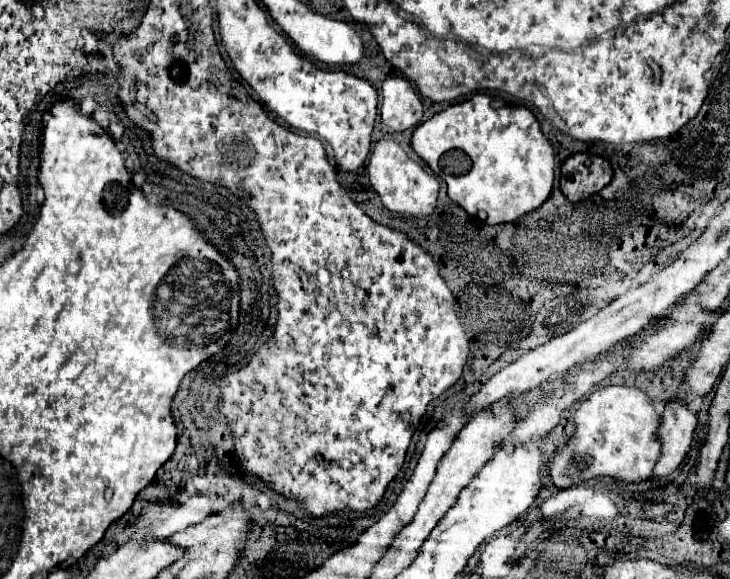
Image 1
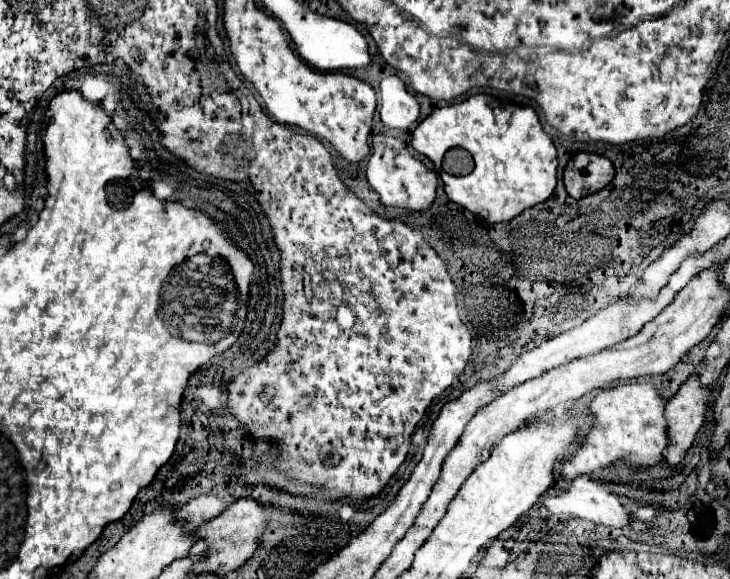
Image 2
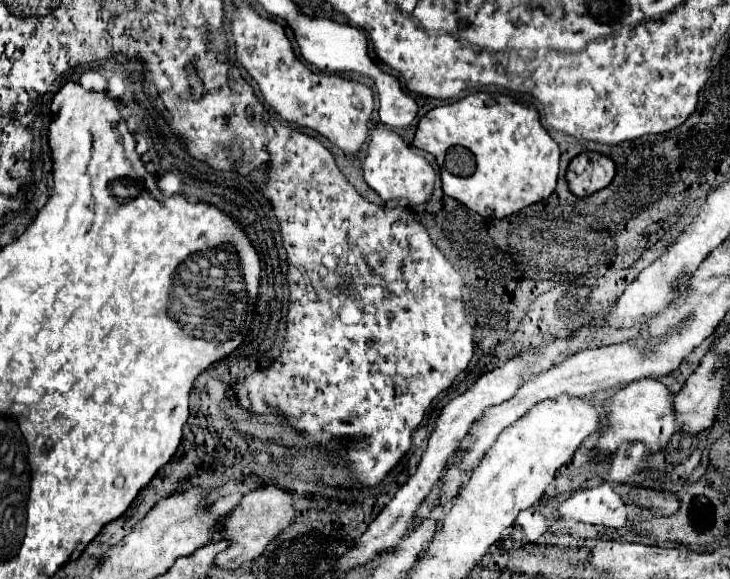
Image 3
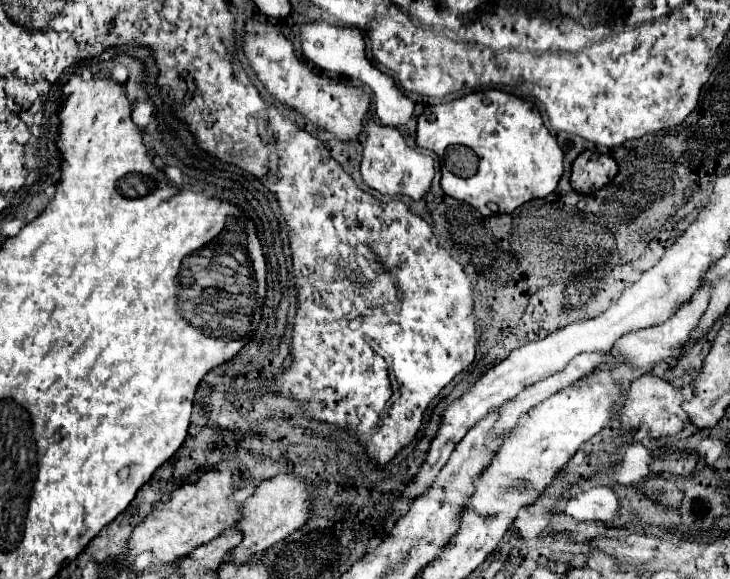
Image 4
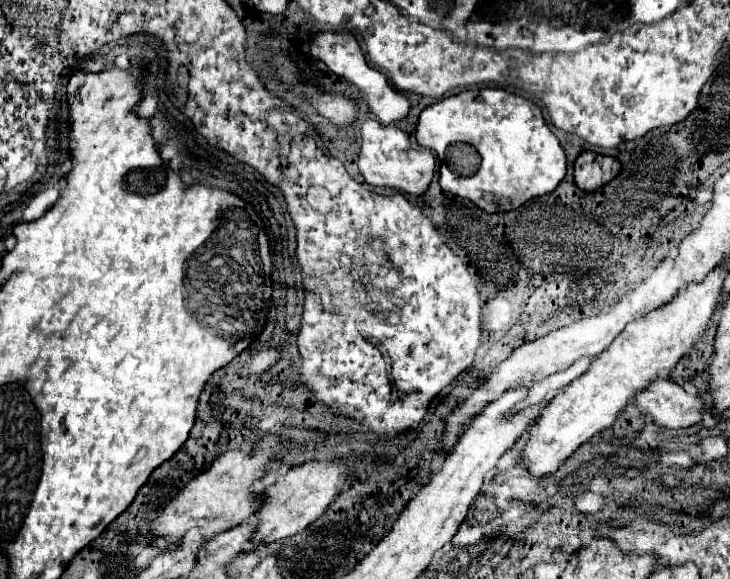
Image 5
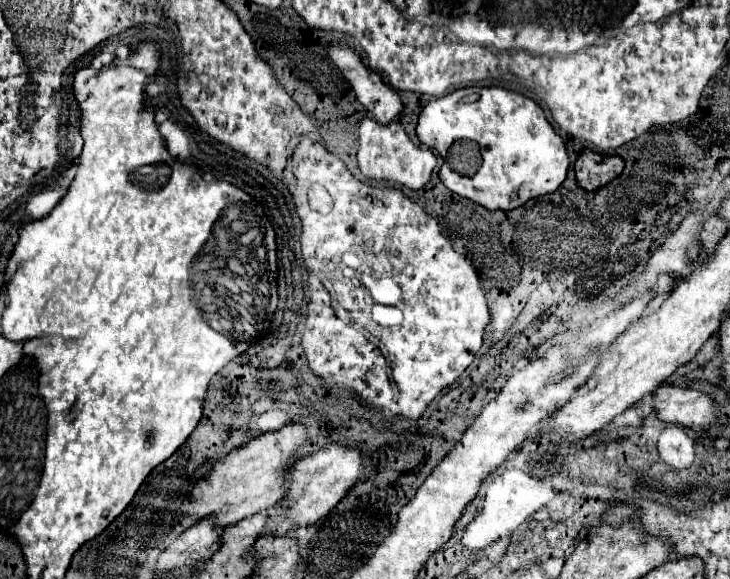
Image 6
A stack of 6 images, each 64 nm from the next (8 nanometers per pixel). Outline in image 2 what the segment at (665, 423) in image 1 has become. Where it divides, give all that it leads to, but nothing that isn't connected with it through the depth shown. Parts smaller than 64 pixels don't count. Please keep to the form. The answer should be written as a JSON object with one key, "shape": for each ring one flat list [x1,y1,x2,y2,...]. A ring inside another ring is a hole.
{"shape":[[692,374,676,396,666,404,664,416,668,418,668,448,664,456,666,466,678,466,686,450,692,446,698,428,704,424,710,388,702,388,696,374]]}

